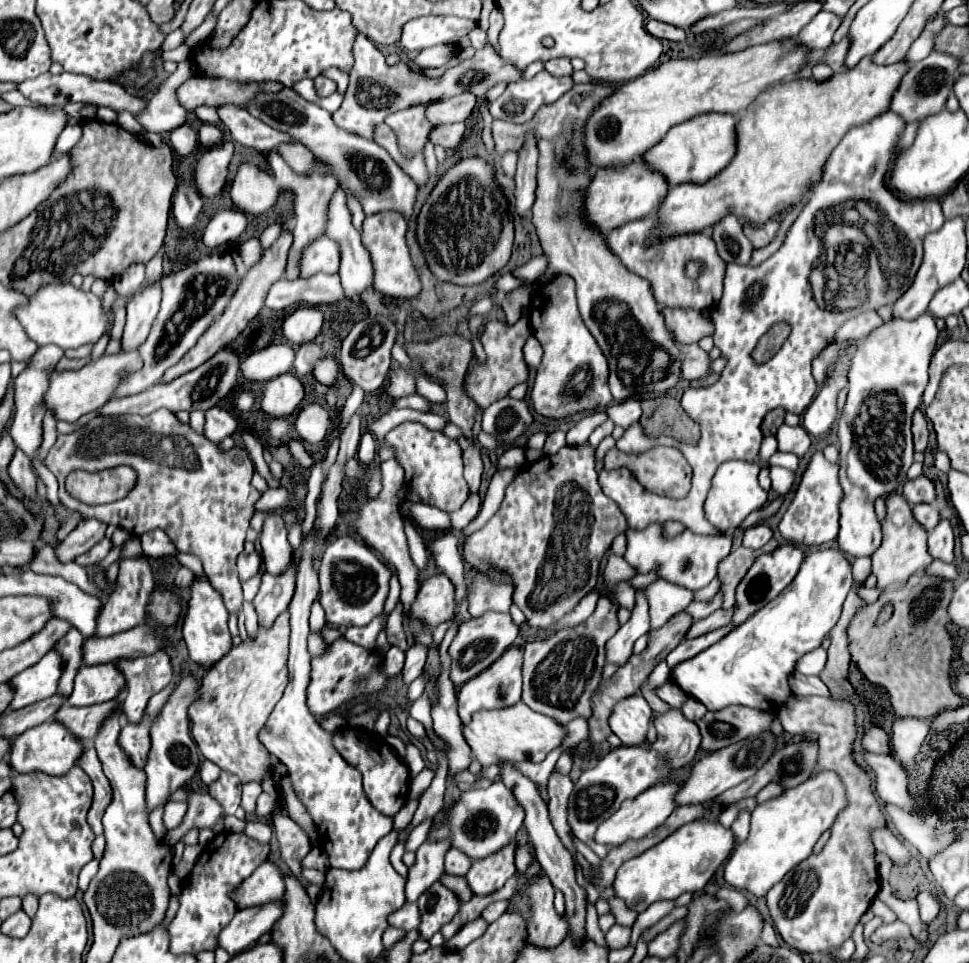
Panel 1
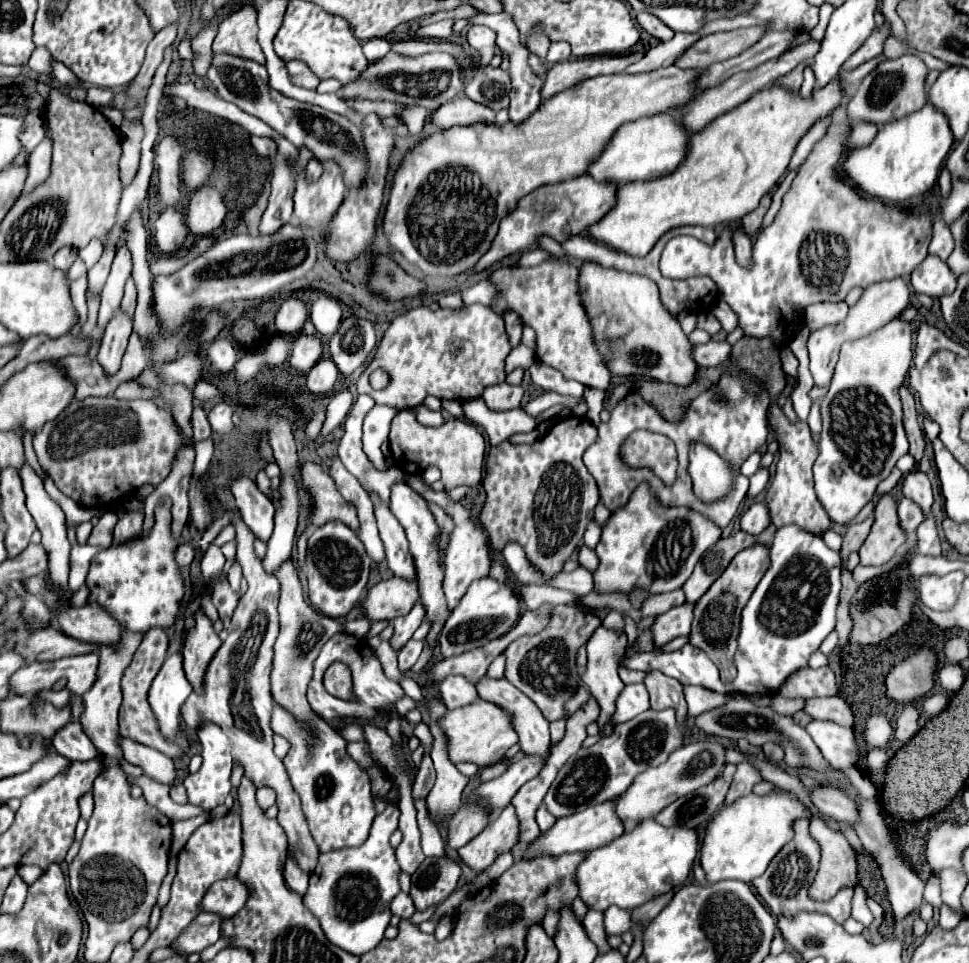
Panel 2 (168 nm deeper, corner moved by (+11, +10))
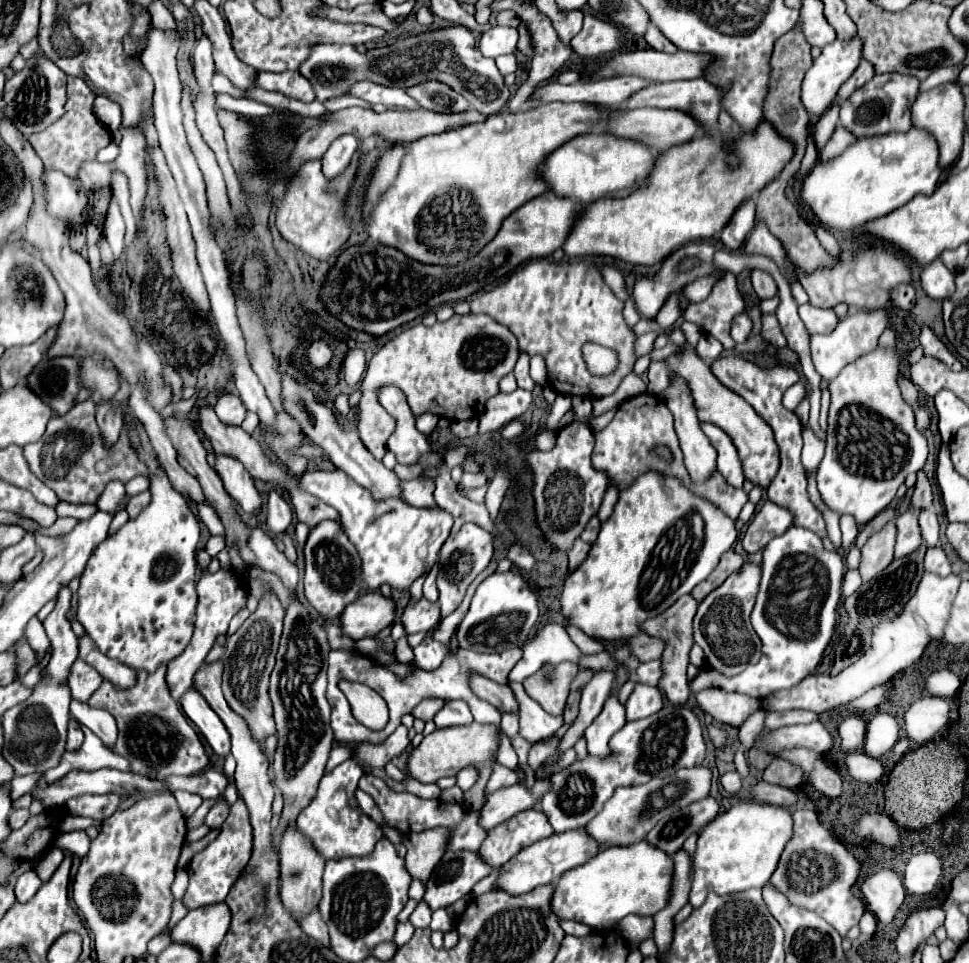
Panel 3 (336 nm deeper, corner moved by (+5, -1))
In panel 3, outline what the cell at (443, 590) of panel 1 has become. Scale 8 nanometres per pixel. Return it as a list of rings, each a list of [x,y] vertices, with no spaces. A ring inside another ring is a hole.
[[[379,591],[367,593],[345,607],[339,619],[343,625],[343,633],[351,639],[375,637],[379,631],[395,623],[397,603],[395,599],[383,597]]]

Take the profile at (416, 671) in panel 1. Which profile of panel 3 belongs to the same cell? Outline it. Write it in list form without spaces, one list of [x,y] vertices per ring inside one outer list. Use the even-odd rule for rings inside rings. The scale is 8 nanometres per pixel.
[[[425,597],[409,599],[409,603],[401,615],[401,623],[403,623],[407,635],[427,633],[437,621],[439,621],[439,607],[437,607],[437,603],[427,601]]]

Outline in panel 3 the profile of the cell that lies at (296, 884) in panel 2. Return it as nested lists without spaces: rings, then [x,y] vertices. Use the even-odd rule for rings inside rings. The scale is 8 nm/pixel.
[[[315,907],[315,911],[309,911],[309,915],[305,915],[305,919],[299,919],[299,925],[301,925],[301,929],[303,929],[309,937],[315,937],[315,939],[319,939],[323,945],[329,945],[327,927],[325,927],[325,921],[321,919],[321,913],[319,913],[317,907]]]

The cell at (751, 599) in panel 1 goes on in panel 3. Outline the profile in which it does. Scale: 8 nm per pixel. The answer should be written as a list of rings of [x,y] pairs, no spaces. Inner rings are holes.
[[[743,563],[739,571],[727,577],[727,581],[711,591],[697,609],[693,621],[695,643],[703,649],[707,665],[721,671],[723,675],[739,675],[749,665],[755,665],[761,657],[761,641],[751,627],[751,611],[759,591],[761,567],[755,563]]]

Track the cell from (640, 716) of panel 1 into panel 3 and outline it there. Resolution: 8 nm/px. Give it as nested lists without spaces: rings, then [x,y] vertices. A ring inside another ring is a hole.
[[[637,683],[635,691],[631,693],[631,697],[625,703],[627,721],[645,719],[645,717],[657,713],[661,707],[663,707],[663,695],[661,695],[661,691],[657,687],[651,687],[651,685]]]

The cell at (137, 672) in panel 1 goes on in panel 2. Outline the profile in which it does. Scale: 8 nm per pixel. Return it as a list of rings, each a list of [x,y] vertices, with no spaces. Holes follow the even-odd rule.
[[[155,630],[155,632],[149,632],[143,642],[139,644],[139,648],[135,650],[135,656],[131,660],[131,664],[125,668],[123,676],[121,676],[121,692],[123,692],[123,704],[121,704],[121,710],[119,710],[119,734],[125,736],[125,738],[131,738],[139,744],[147,744],[149,748],[155,748],[163,754],[167,754],[169,758],[181,758],[187,754],[189,750],[189,740],[185,738],[183,732],[177,732],[173,740],[165,738],[159,730],[159,724],[155,720],[155,714],[147,702],[147,692],[149,692],[149,686],[153,682],[153,678],[157,676],[163,660],[165,660],[165,654],[167,654],[167,646],[169,646],[169,640],[167,640],[167,634],[163,630]]]

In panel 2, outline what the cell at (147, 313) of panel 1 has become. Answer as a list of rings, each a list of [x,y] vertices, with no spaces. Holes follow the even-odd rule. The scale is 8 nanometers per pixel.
[[[121,310],[109,320],[97,352],[97,360],[107,374],[117,374],[117,370],[121,368],[121,360],[123,360],[131,330],[133,330],[133,322]]]

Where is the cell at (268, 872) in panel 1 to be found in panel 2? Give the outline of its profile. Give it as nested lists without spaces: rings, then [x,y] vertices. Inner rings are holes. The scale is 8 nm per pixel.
[[[231,878],[215,882],[215,886],[211,886],[205,892],[199,908],[201,912],[229,918],[235,916],[235,912],[239,912],[239,908],[243,908],[245,902],[247,902],[247,888],[243,888],[243,884],[239,884],[237,878]]]

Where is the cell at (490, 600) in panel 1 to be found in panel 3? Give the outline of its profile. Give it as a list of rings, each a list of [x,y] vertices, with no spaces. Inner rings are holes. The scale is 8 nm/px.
[[[467,523],[455,537],[449,537],[439,553],[439,575],[437,575],[437,589],[439,589],[439,609],[441,615],[451,615],[463,601],[467,587],[473,579],[489,565],[493,557],[493,535],[481,529],[475,523]]]

